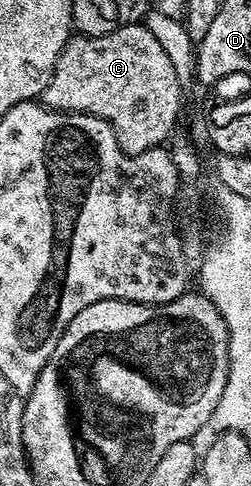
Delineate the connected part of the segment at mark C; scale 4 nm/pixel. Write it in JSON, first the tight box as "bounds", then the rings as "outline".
{"bounds":[41,21,179,155],"outline":[[[128,21],[108,35],[79,35],[68,39],[65,49],[57,57],[53,77],[41,96],[43,106],[50,107],[52,111],[92,115],[106,121],[117,137],[119,148],[126,155],[140,155],[166,144],[176,130],[175,122],[179,119],[179,75],[175,72],[176,60],[161,49],[160,42],[142,22],[135,22]]]}

